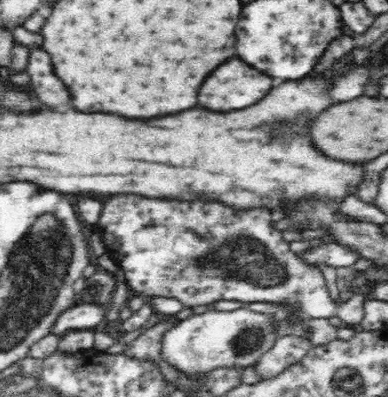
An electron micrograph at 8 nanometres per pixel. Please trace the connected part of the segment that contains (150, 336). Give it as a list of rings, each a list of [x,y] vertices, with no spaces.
[[[173,316],[154,324],[154,326],[138,335],[127,346],[123,354],[138,360],[156,362],[162,374],[166,374],[166,378],[178,378],[178,370],[174,370],[174,366],[162,361],[162,355],[160,355],[160,352],[162,352],[163,334],[166,330],[172,328],[175,323],[176,319]]]

